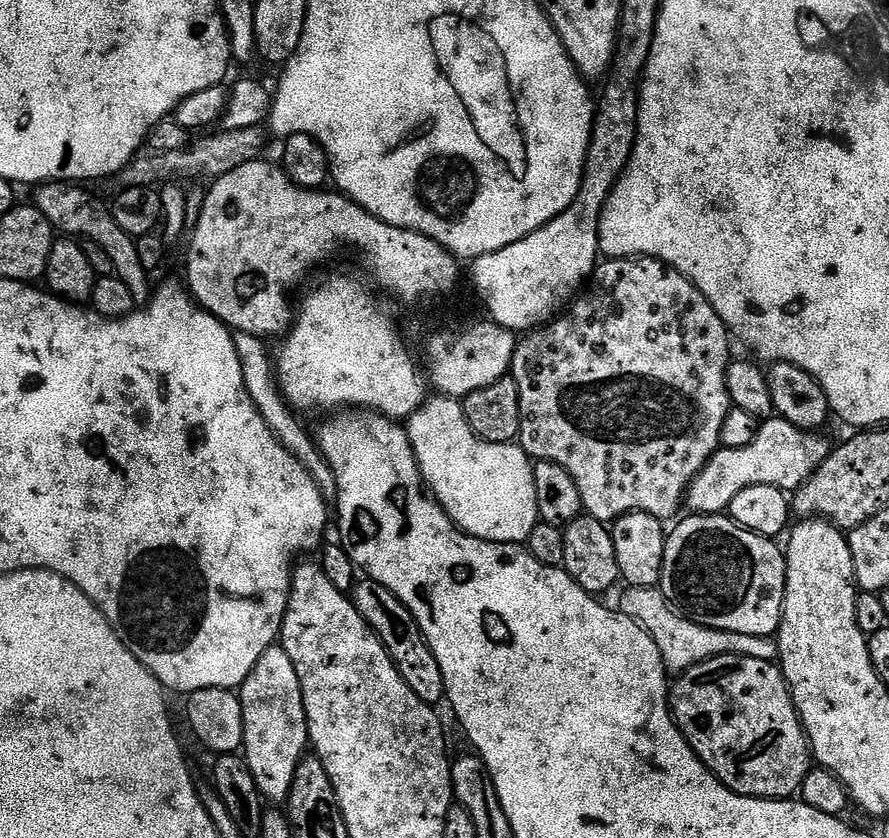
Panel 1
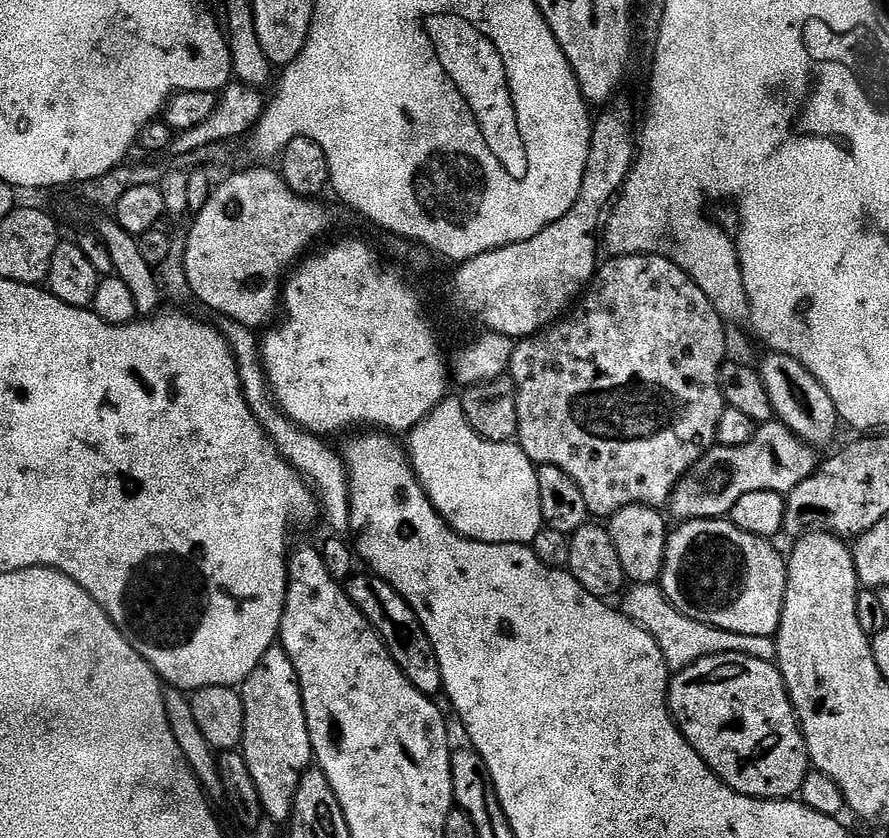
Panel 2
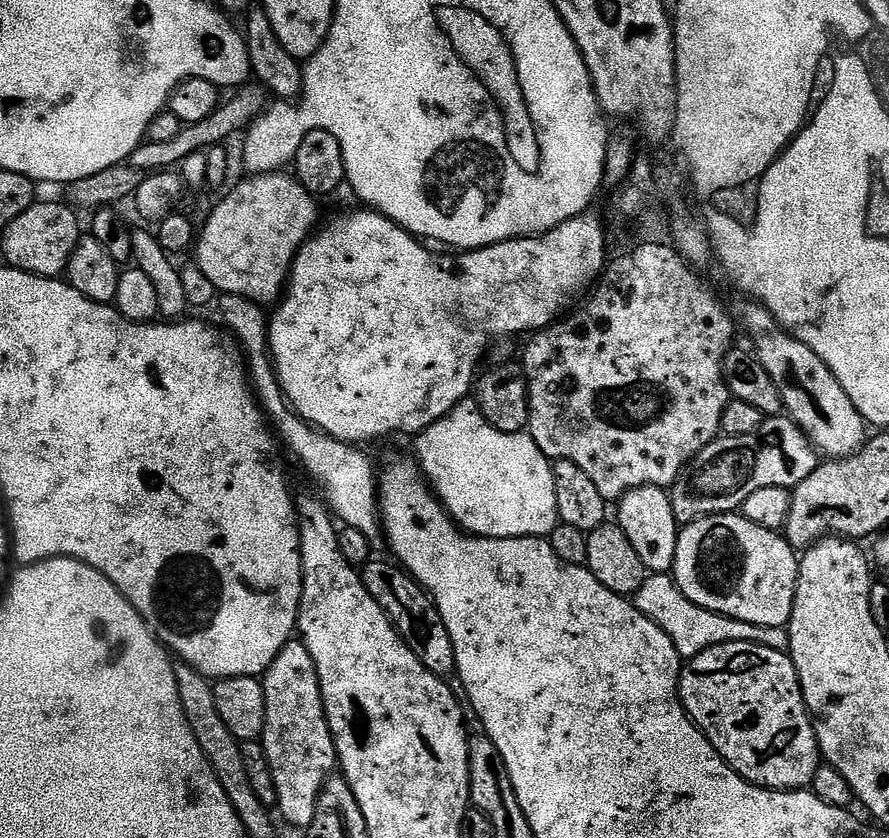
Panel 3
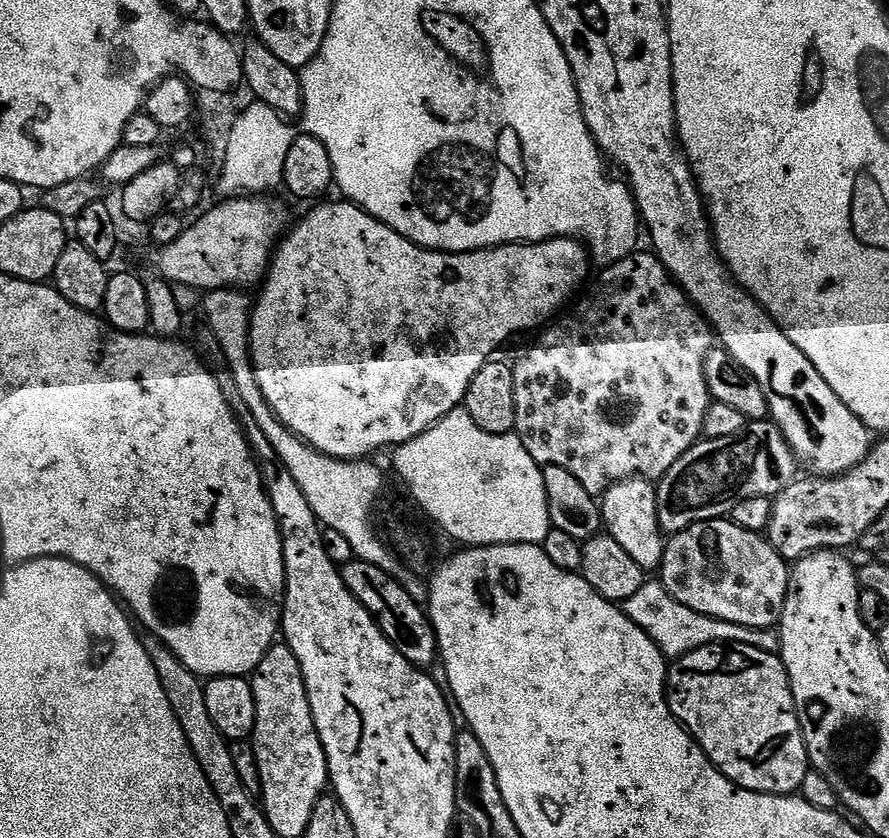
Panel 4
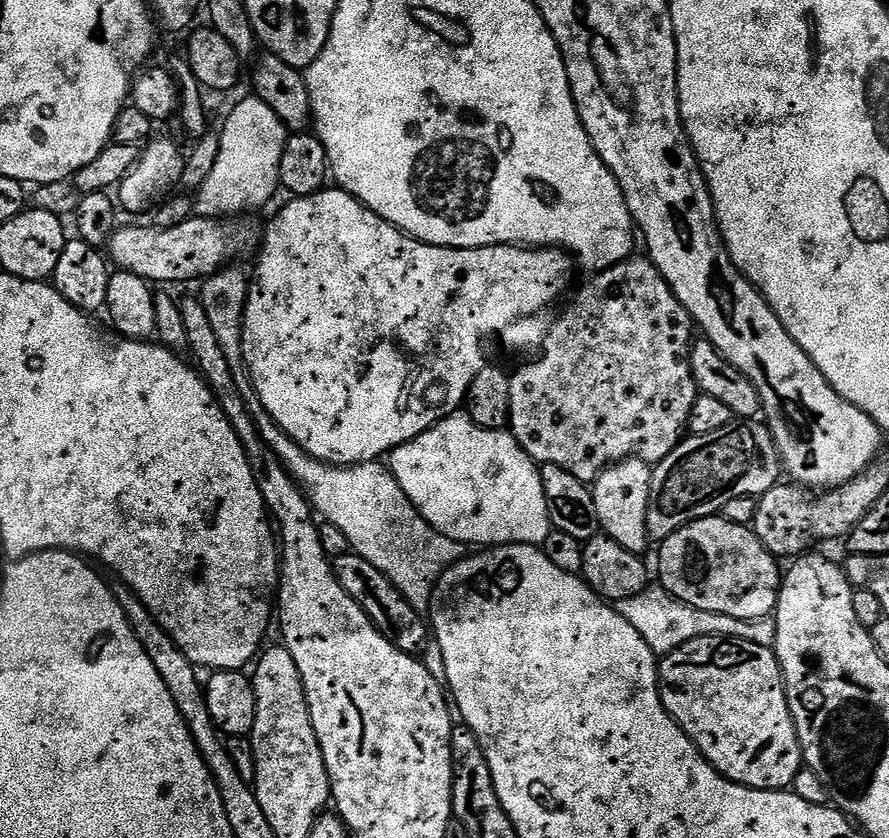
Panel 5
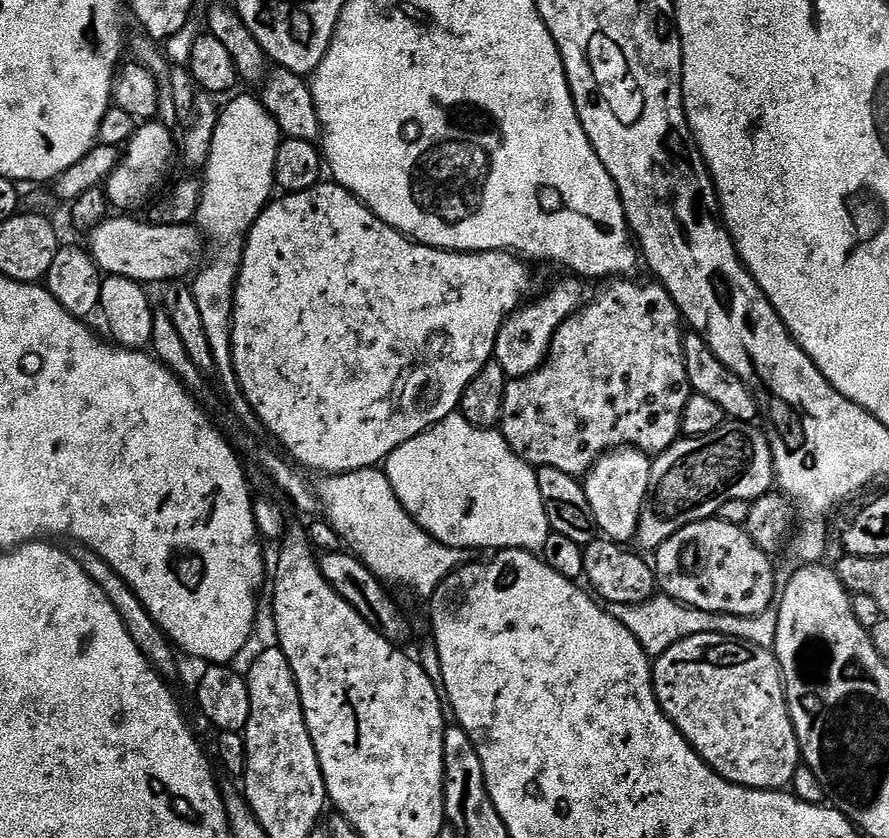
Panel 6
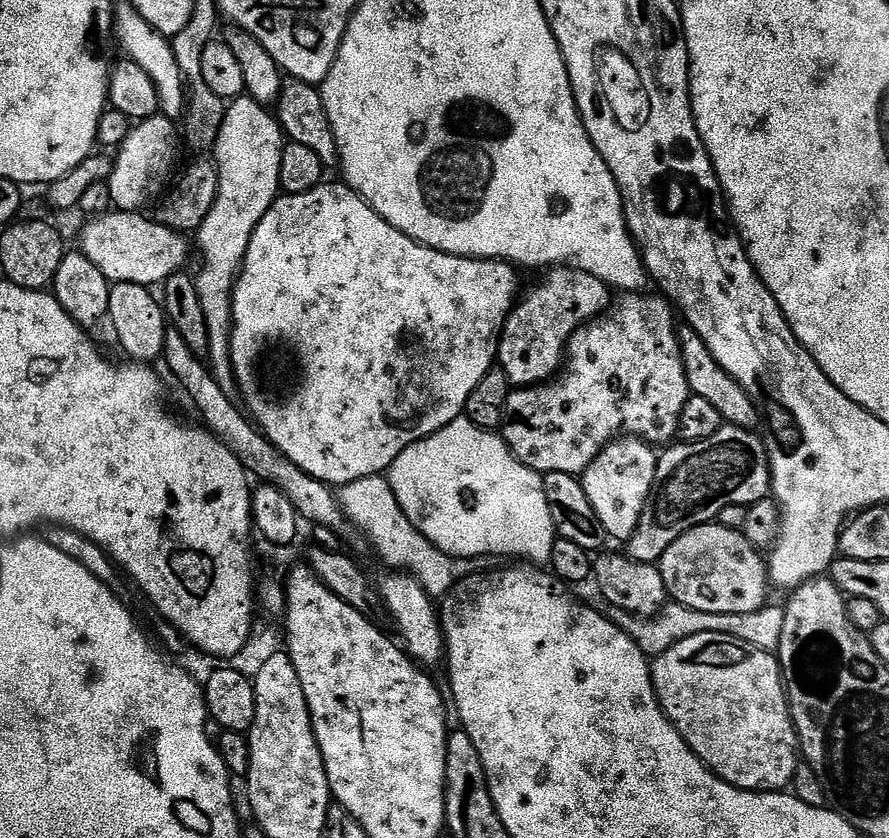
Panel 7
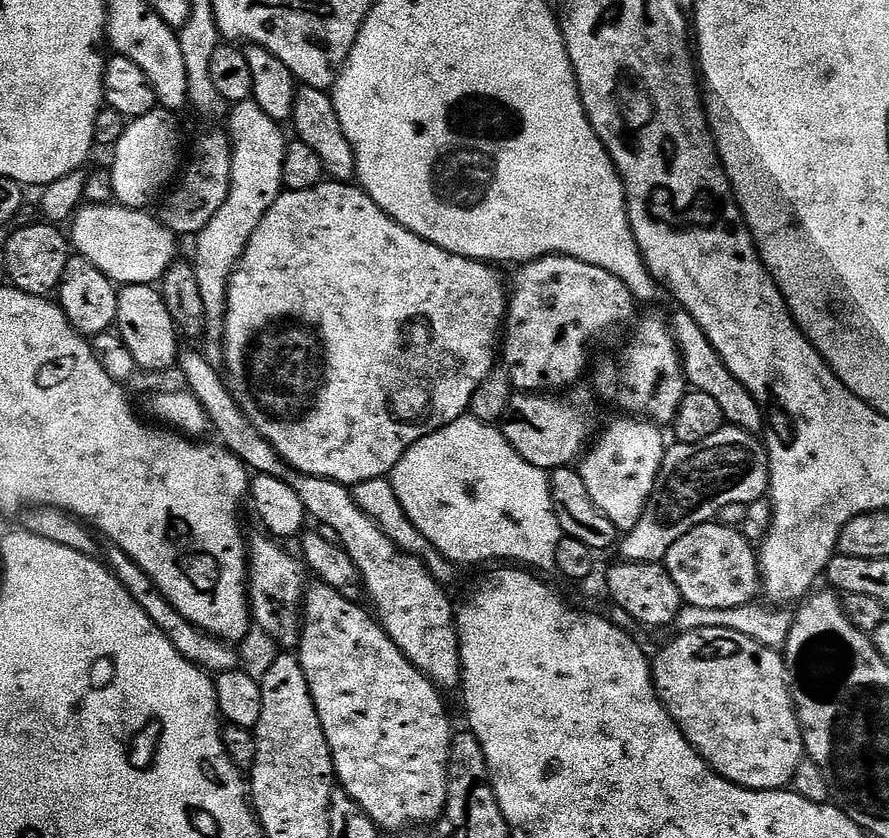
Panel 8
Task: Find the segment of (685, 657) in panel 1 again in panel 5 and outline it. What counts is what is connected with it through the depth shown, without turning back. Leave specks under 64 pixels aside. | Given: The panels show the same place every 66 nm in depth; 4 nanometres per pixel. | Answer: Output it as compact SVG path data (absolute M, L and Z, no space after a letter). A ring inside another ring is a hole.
M649 586L634 598L615 601L614 607L622 614L622 618L626 618L626 622L630 622L630 626L634 626L634 630L638 630L638 634L642 634L642 638L646 638L652 652L660 658L678 650L694 638L707 636L731 636L734 640L754 642L767 648L772 648L776 643L775 619L739 620L726 614L714 614L710 610L698 610L671 596L663 586Z

